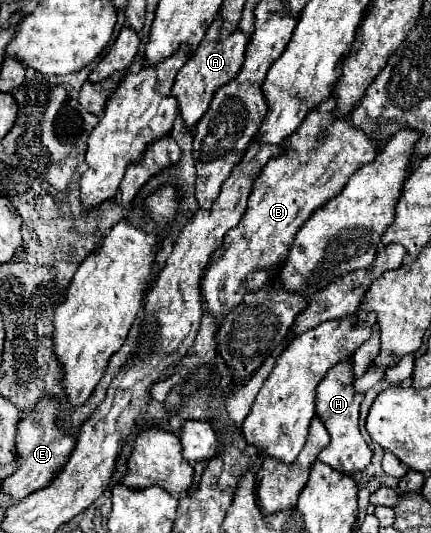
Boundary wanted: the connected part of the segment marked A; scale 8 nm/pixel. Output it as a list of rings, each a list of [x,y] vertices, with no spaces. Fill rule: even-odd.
[[[215,19],[213,25],[207,29],[207,35],[203,37],[199,47],[195,49],[195,53],[181,67],[181,71],[177,75],[177,81],[171,89],[173,97],[177,99],[179,113],[181,113],[183,121],[189,129],[209,109],[209,103],[211,103],[211,97],[213,97],[215,89],[227,85],[227,81],[231,81],[231,77],[235,77],[235,73],[239,73],[239,69],[245,61],[245,47],[249,43],[249,35],[245,35],[241,31],[235,31],[227,39],[219,39],[219,31],[221,31],[221,23],[219,23],[219,19]]]

